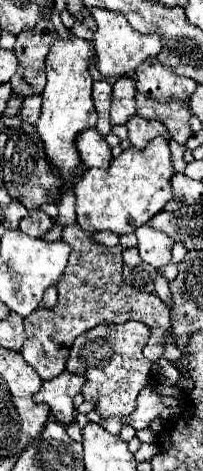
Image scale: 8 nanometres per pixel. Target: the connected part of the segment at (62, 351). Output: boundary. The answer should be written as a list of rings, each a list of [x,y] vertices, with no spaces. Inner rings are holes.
[[[78,223],[62,229],[62,239],[72,247],[64,277],[60,277],[58,303],[52,309],[36,309],[36,313],[24,319],[26,341],[22,345],[22,357],[42,377],[58,377],[66,369],[70,347],[78,335],[102,325],[102,323],[126,323],[140,321],[148,325],[151,338],[143,348],[143,354],[150,361],[162,357],[162,337],[170,329],[170,309],[156,297],[140,291],[130,291],[122,279],[122,247],[106,247],[94,241],[90,233],[84,233]]]

